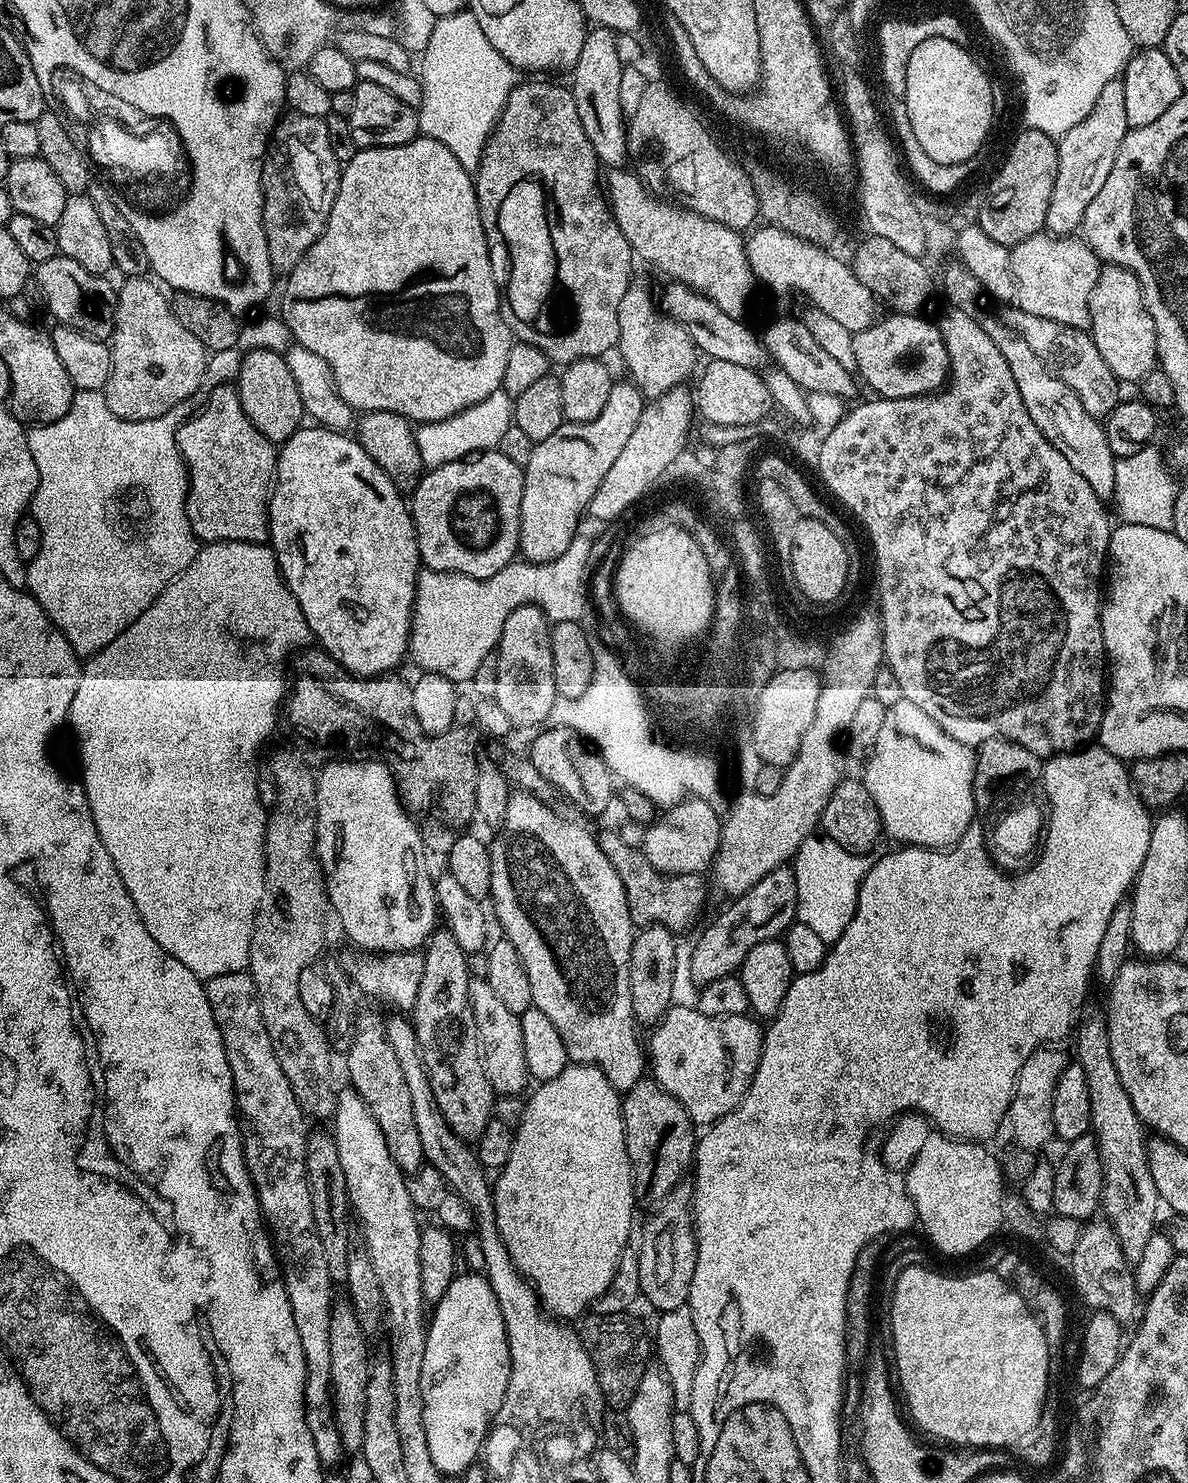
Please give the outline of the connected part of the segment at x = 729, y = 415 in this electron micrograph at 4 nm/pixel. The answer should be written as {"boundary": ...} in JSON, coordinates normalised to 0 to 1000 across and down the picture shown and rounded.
{"boundary":[[[596,243],[593,246],[593,252],[584,261],[584,275],[588,280],[590,278],[593,281],[596,286],[636,287],[646,277],[651,277],[648,264],[637,249],[607,243]]]}

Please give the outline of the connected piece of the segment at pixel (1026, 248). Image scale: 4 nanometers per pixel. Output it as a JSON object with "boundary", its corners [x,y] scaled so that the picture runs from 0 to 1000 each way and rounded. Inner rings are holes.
{"boundary":[[[873,158],[851,165],[850,176],[855,192],[854,207],[874,214],[882,214],[901,221],[917,220],[916,207],[928,177],[919,167],[905,158]]]}

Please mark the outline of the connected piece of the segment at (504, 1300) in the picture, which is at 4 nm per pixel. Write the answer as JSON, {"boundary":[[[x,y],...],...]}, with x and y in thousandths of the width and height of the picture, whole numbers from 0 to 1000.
{"boundary":[[[330,684],[323,688],[325,700],[335,713],[335,719],[342,726],[345,734],[345,746],[348,751],[348,759],[352,759],[352,767],[355,770],[357,782],[372,792],[375,798],[392,811],[397,817],[400,833],[406,837],[409,848],[407,860],[411,861],[412,870],[423,881],[423,891],[426,891],[426,902],[429,908],[429,932],[419,951],[423,955],[461,955],[461,959],[470,962],[487,962],[502,958],[502,952],[509,952],[508,941],[503,935],[502,922],[493,913],[488,899],[484,895],[461,887],[451,875],[444,862],[438,858],[436,854],[423,837],[423,832],[418,829],[418,819],[414,810],[415,799],[412,791],[404,785],[400,776],[382,765],[382,762],[372,754],[369,743],[365,743],[365,735],[362,735],[362,727],[359,727],[359,719],[352,708],[352,700],[348,692],[339,684]]]}

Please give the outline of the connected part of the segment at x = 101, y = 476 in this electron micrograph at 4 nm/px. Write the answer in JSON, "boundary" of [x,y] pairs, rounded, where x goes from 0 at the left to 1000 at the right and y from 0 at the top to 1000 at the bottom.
{"boundary":[[[232,212],[224,213],[210,218],[206,218],[202,222],[201,231],[199,233],[178,238],[172,247],[170,258],[168,259],[167,262],[163,263],[159,268],[150,271],[150,274],[140,276],[140,279],[136,279],[133,282],[126,282],[125,283],[99,282],[99,279],[96,279],[93,276],[93,274],[89,274],[89,268],[87,264],[65,264],[59,271],[59,276],[56,276],[56,279],[52,279],[52,282],[49,282],[41,286],[32,286],[23,289],[25,306],[29,309],[29,314],[32,314],[32,322],[34,323],[30,328],[30,332],[27,334],[25,347],[32,352],[32,355],[35,357],[35,368],[28,378],[23,378],[24,392],[22,396],[23,399],[26,399],[27,403],[34,407],[35,411],[39,411],[39,414],[45,419],[45,422],[51,424],[51,427],[56,430],[56,433],[59,433],[59,436],[62,438],[65,442],[73,444],[81,440],[85,440],[93,433],[96,433],[96,430],[99,430],[99,428],[103,428],[103,425],[106,425],[110,422],[131,405],[132,402],[136,401],[138,396],[146,390],[150,390],[150,387],[156,386],[160,382],[160,379],[165,376],[167,365],[163,357],[160,355],[160,349],[157,347],[158,315],[155,314],[155,310],[150,303],[150,298],[148,297],[148,293],[152,288],[161,281],[165,280],[166,278],[172,275],[172,272],[176,270],[177,266],[184,260],[198,257],[205,237],[212,237],[215,235],[226,235],[238,239],[242,237],[247,231],[246,224],[241,220],[239,215]]]}

